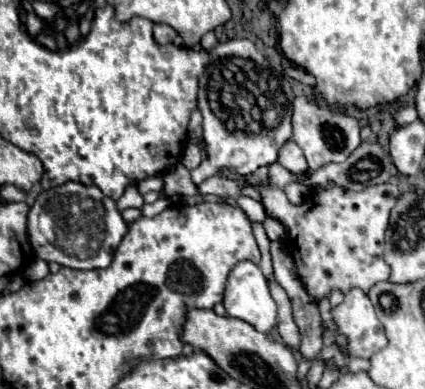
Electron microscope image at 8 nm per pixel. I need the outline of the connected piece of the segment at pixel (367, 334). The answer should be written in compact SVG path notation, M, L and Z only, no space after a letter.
M355 288L355 290L349 290L347 292L347 298L343 298L343 302L339 306L335 306L331 310L333 314L333 322L337 326L337 330L329 330L325 328L323 330L323 344L325 346L339 346L337 338L339 336L345 336L347 342L345 346L339 346L343 352L347 352L349 356L359 356L359 358L371 358L371 354L383 350L383 346L387 346L387 336L385 336L385 330L379 322L379 318L375 316L375 310L371 306L371 300L367 294L363 294L363 290Z

